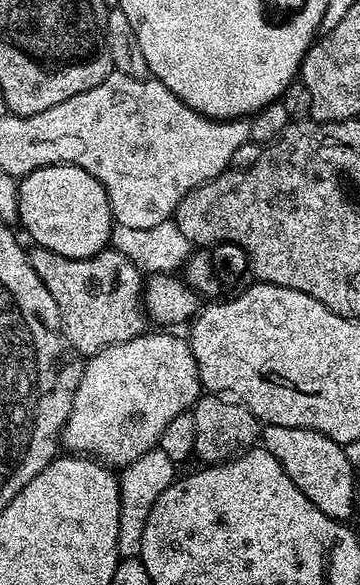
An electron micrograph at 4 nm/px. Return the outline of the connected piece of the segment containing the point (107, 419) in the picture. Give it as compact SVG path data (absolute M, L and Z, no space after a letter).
M143 332L138 337L121 342L115 346L106 346L99 354L89 355L85 359L82 375L80 376L80 384L76 388L76 396L72 400L72 412L68 416L68 420L62 429L62 437L60 439L61 445L66 446L71 455L74 456L89 456L110 468L121 468L127 466L132 460L136 460L140 456L144 456L144 452L155 449L160 440L160 436L164 432L164 428L168 428L168 423L176 416L187 413L193 407L194 403L198 401L200 395L203 393L204 387L200 376L198 375L198 365L194 359L194 353L190 350L190 343L185 337L177 338L177 333L174 332L158 332L162 334L150 334L151 332Z

